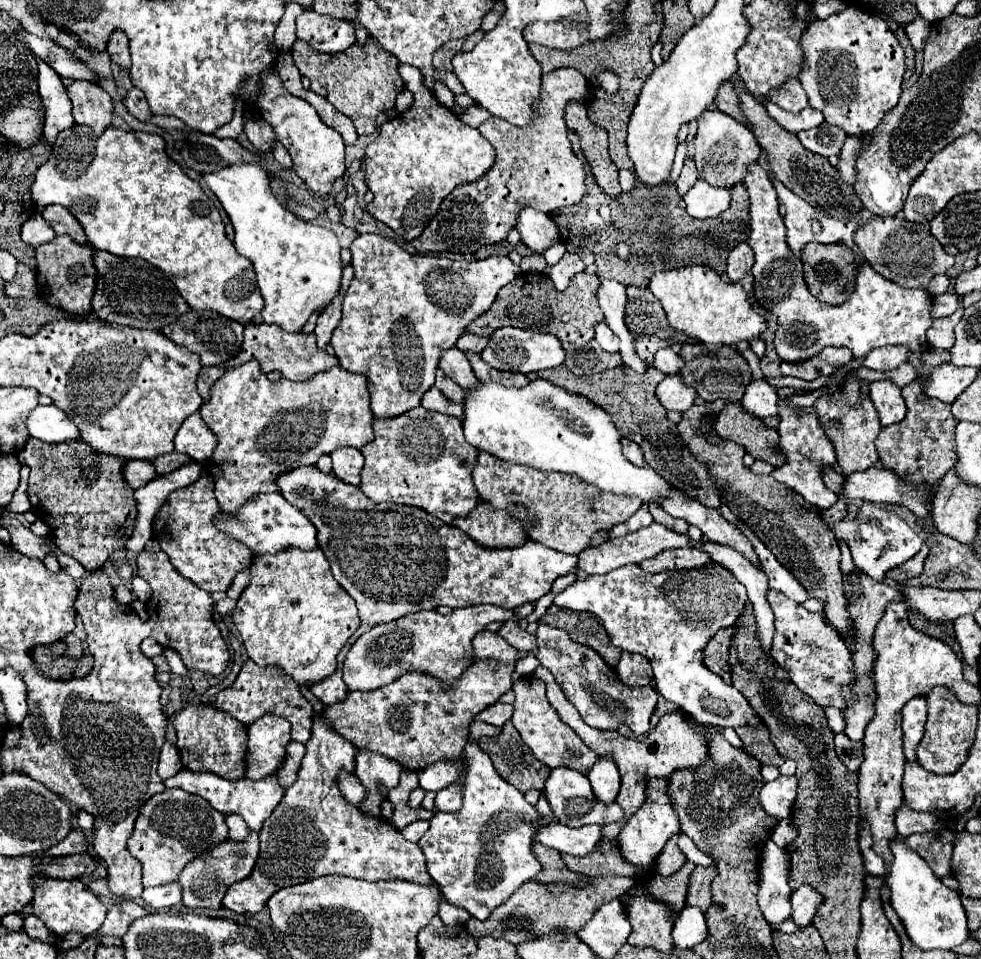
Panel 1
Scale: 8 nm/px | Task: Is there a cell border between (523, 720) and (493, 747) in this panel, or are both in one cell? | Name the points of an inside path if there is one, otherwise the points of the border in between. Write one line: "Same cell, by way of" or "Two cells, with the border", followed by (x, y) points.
Two cells, with the border (511, 720), (518, 733), (520, 733), (521, 738), (532, 750), (534, 757), (538, 761), (545, 763), (551, 770)

